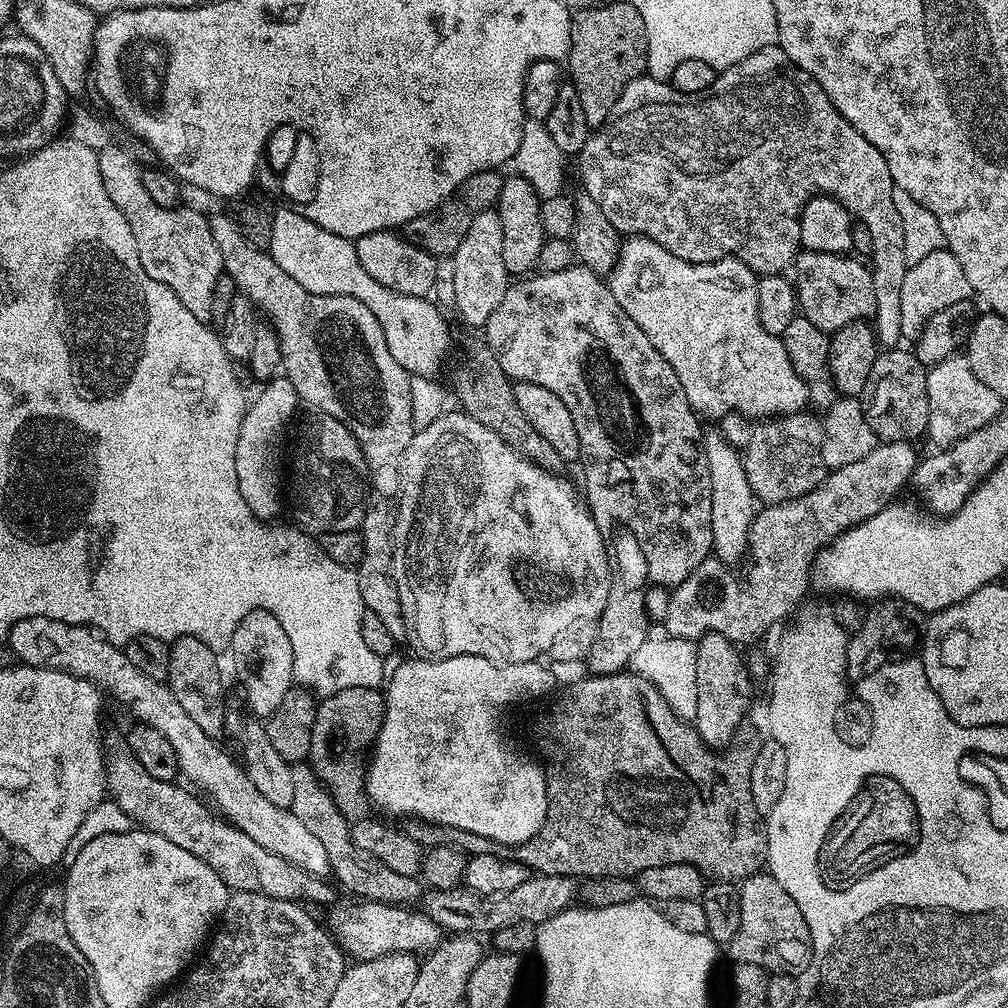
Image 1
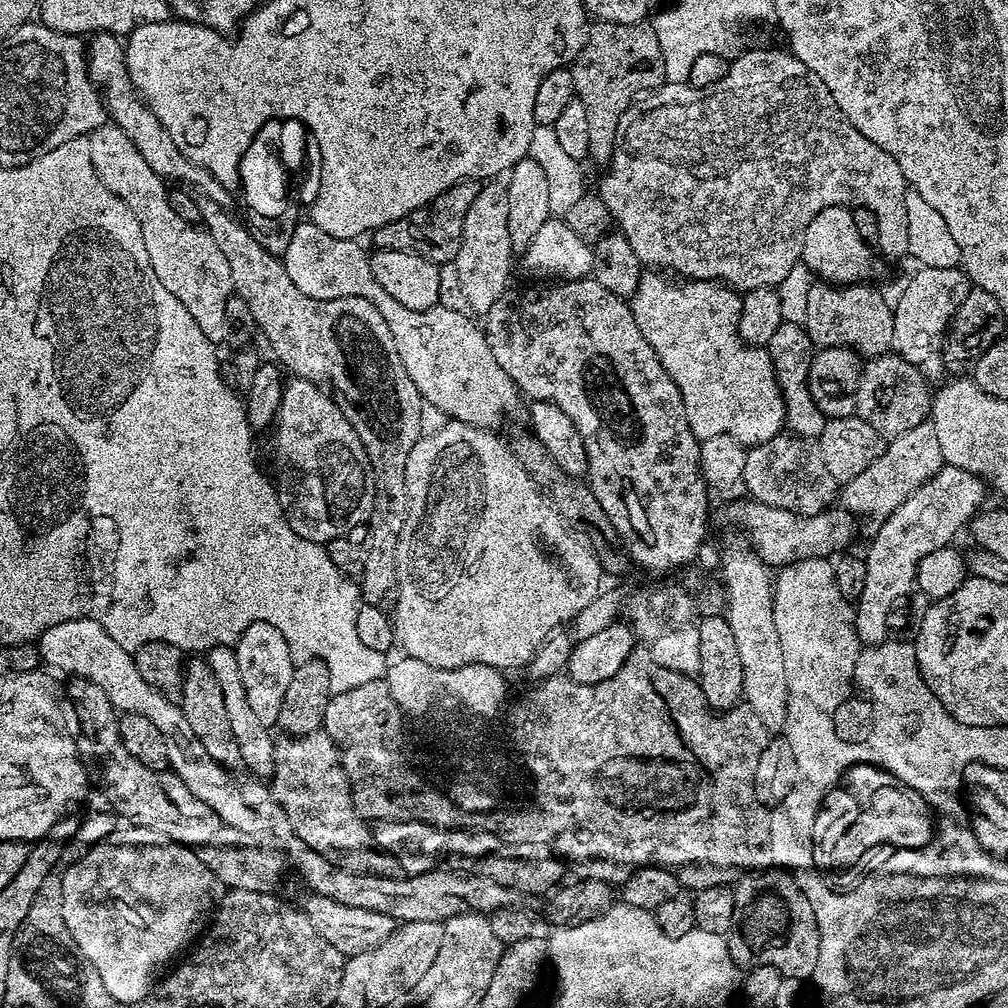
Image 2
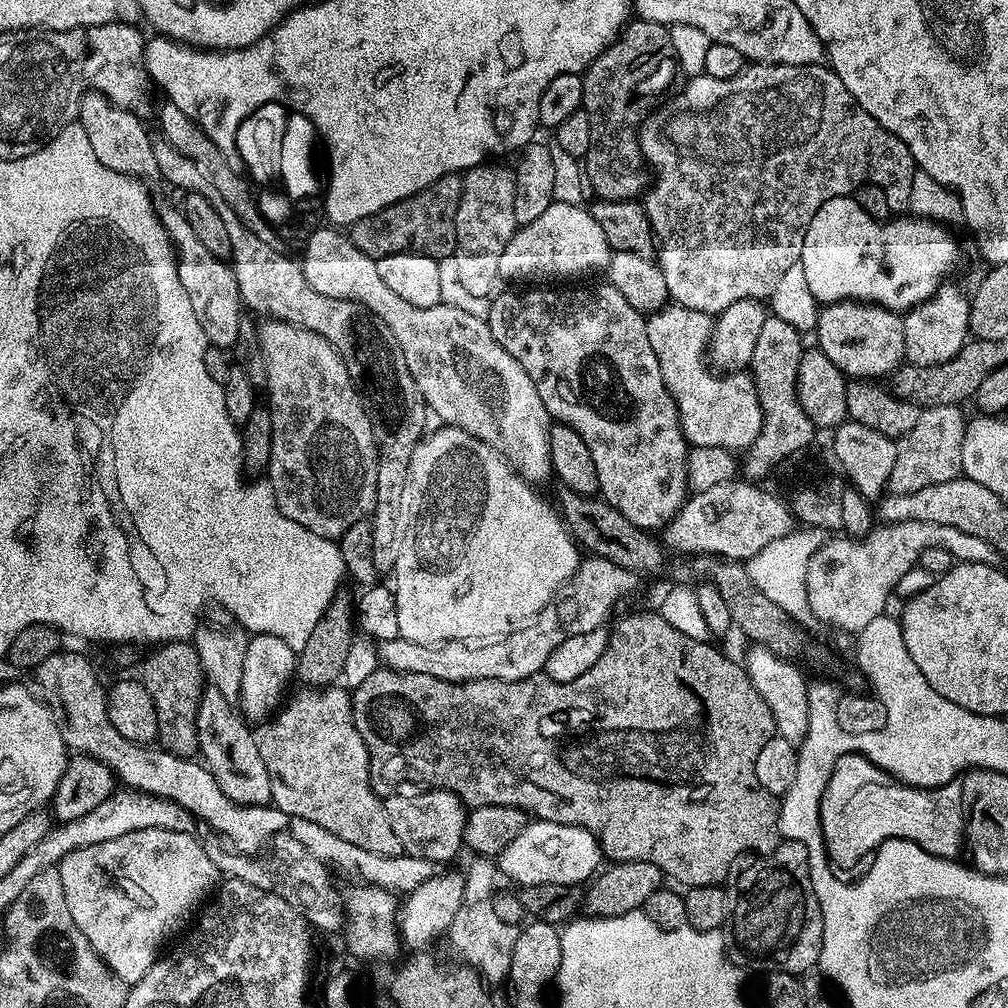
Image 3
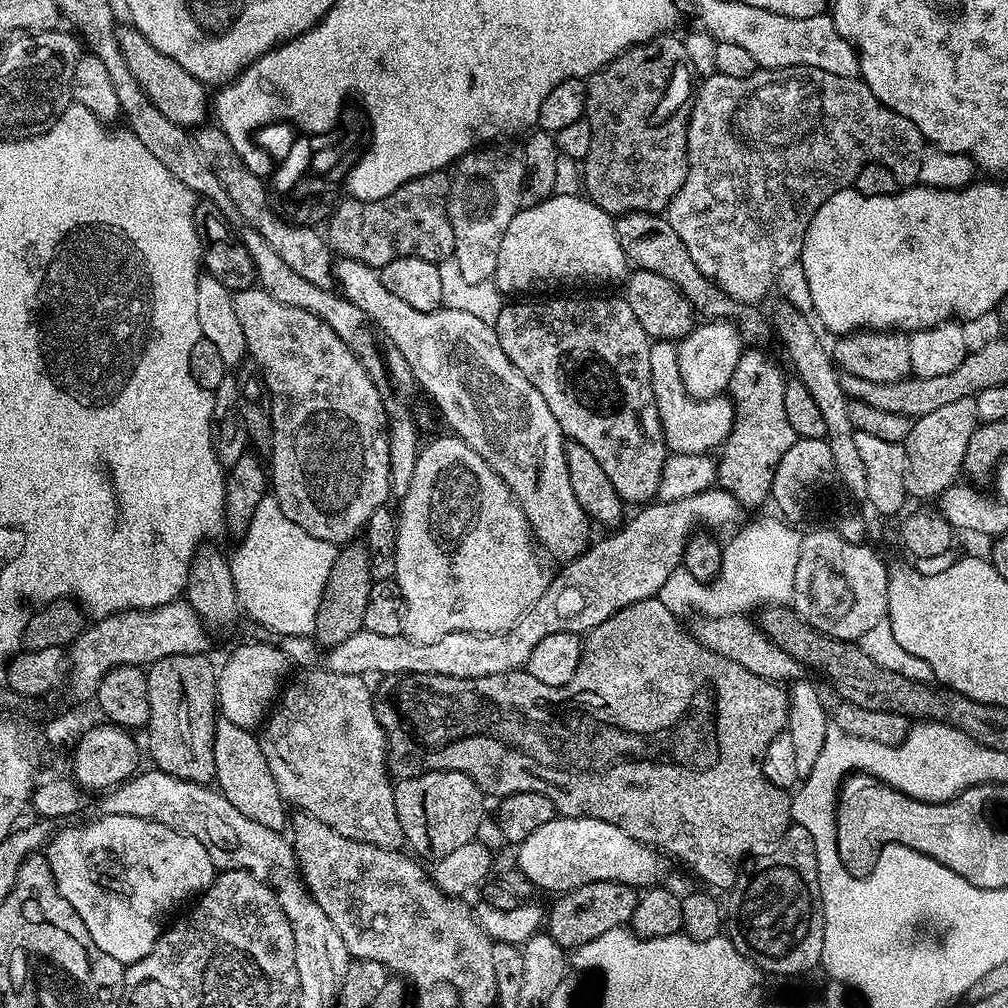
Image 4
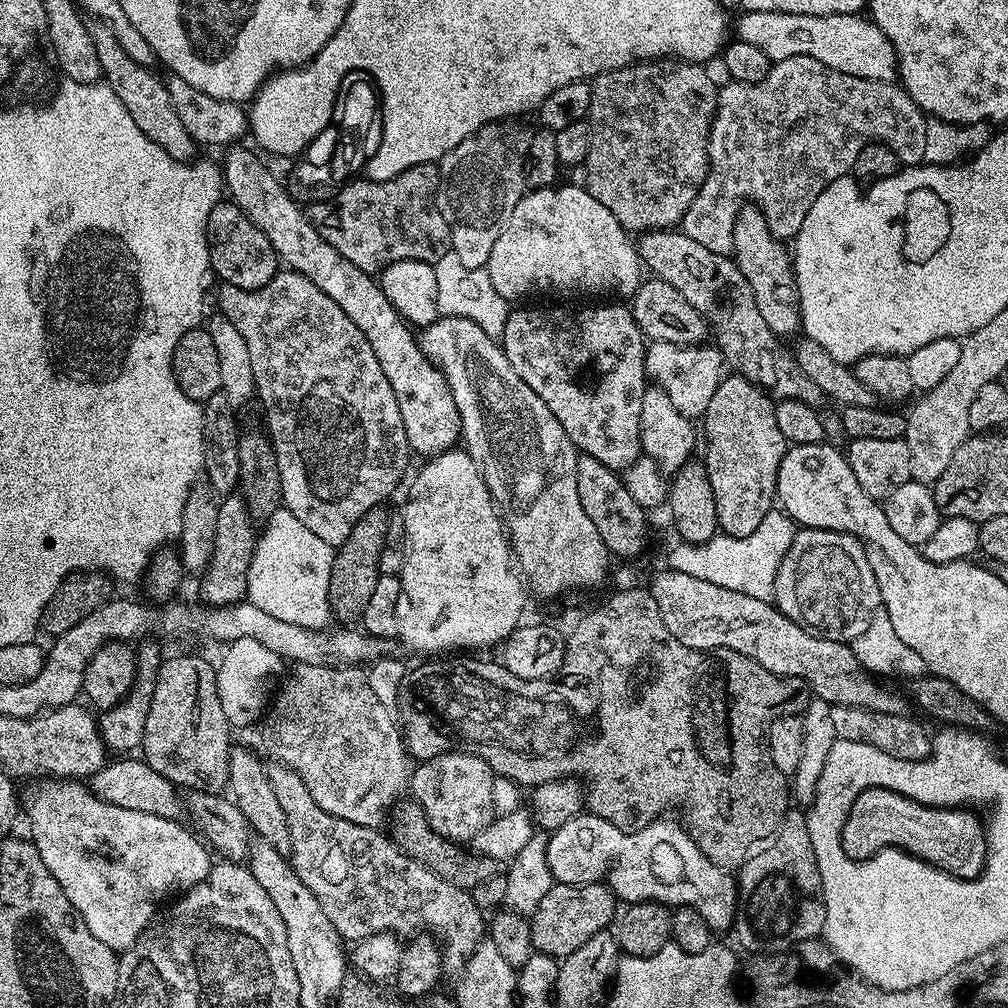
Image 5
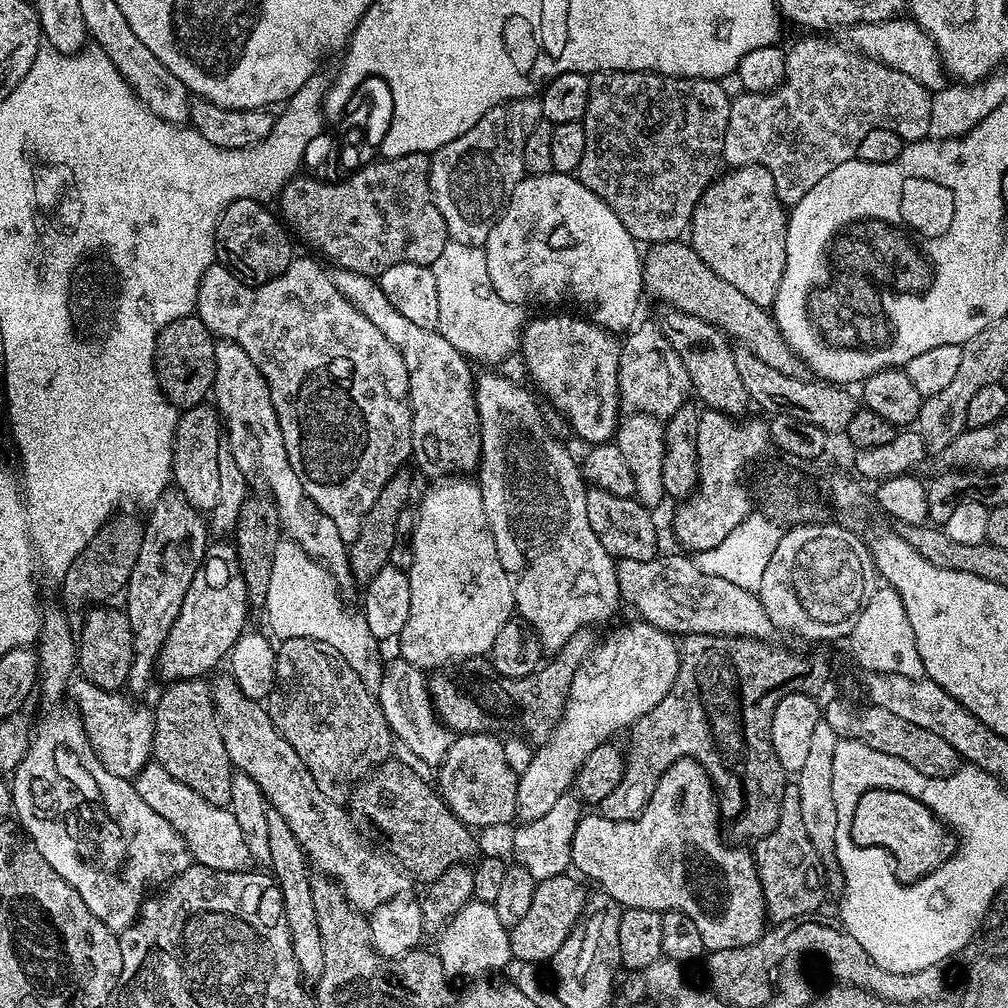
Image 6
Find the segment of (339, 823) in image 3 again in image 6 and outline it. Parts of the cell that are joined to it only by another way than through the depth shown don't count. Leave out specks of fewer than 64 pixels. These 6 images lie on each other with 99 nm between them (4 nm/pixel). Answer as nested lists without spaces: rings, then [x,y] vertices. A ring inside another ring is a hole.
[[[290,638],[289,640],[280,640],[275,651],[276,683],[266,697],[266,707],[270,718],[274,722],[274,726],[277,732],[279,732],[280,737],[284,739],[285,745],[294,753],[295,759],[299,763],[304,764],[306,770],[310,770],[314,782],[318,782],[318,790],[322,790],[322,794],[326,794],[326,798],[330,798],[335,804],[341,806],[347,805],[357,781],[368,776],[373,766],[383,764],[383,762],[393,755],[393,732],[390,725],[387,724],[386,718],[383,716],[383,710],[380,708],[377,697],[374,695],[373,689],[367,688],[362,682],[362,678],[358,678],[358,674],[350,666],[350,662],[346,662],[346,658],[342,654],[338,654],[338,650],[334,650],[334,646],[326,646],[326,642],[318,642],[314,638]]]

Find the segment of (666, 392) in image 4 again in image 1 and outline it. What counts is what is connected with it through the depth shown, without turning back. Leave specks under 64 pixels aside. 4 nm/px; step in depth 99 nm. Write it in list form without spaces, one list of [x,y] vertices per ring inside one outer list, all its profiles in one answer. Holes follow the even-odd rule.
[[[628,236],[621,243],[616,263],[607,273],[606,283],[618,306],[638,322],[646,338],[654,342],[654,350],[670,362],[697,416],[709,416],[712,422],[720,421],[731,412],[740,412],[749,418],[771,418],[789,416],[809,407],[808,383],[794,370],[783,339],[770,334],[762,326],[758,314],[760,281],[746,262],[723,256],[714,262],[695,264],[670,254],[670,250],[658,246],[658,242],[650,238]]]

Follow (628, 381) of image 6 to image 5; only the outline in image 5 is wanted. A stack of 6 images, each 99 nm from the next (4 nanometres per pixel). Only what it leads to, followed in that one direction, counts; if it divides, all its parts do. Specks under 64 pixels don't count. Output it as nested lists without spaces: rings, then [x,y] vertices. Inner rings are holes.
[[[654,340],[644,353],[644,370],[653,385],[666,390],[670,402],[674,402],[683,416],[700,418],[706,406],[710,406],[710,398],[714,398],[714,390],[718,390],[726,365],[720,349],[715,346],[685,346]]]

